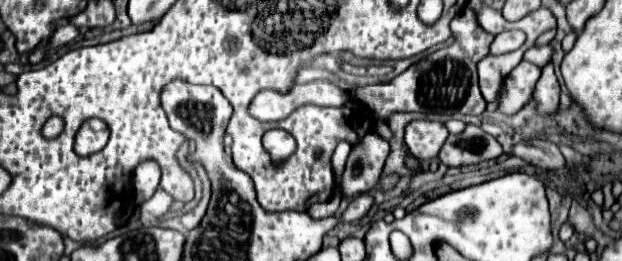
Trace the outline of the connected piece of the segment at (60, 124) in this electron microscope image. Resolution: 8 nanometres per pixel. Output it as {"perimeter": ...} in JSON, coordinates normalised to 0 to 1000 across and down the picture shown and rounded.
{"perimeter":[[[84,444],[74,475],[71,475],[71,521],[84,529],[84,521],[93,521],[103,490],[103,464],[95,444]]]}

